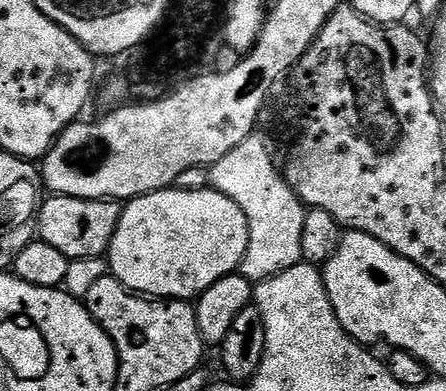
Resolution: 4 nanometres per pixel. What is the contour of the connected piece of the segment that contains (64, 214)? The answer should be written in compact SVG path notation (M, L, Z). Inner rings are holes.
M52 194L38 209L38 236L50 246L55 246L61 254L66 254L68 261L104 256L114 238L121 211L121 205L115 200L87 200Z

